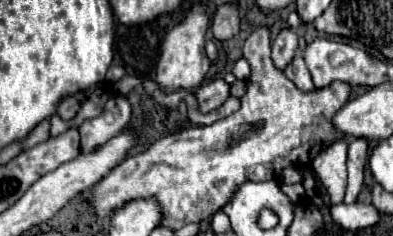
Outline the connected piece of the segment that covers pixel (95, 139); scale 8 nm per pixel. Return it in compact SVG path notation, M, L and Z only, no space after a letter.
M112 96L104 108L104 112L92 120L86 120L80 132L80 152L94 152L98 146L106 144L110 138L118 136L130 122L130 102L124 96Z

